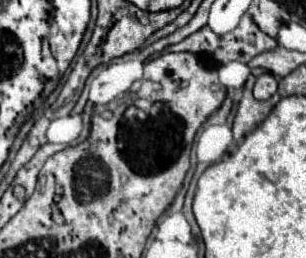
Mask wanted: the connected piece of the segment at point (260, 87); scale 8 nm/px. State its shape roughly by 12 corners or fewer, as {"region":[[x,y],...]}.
{"region":[[265,72],[257,78],[253,96],[269,100],[277,92],[277,80]]}

